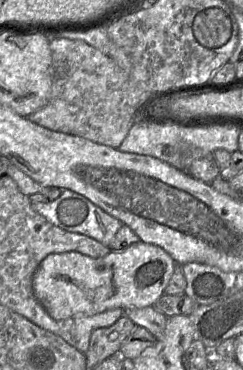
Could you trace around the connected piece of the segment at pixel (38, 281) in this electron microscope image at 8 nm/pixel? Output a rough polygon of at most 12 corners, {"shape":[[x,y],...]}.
{"shape":[[142,241],[52,253],[33,292],[55,320],[153,306],[175,265]]}

